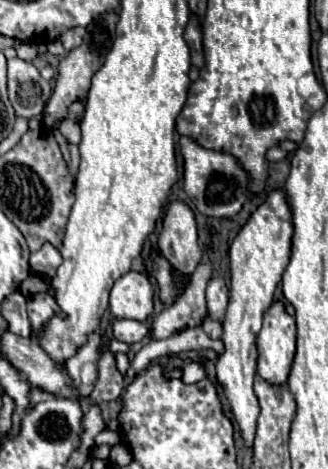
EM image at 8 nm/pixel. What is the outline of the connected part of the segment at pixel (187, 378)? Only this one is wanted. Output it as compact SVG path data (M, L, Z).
M191 362L191 364L185 366L185 372L183 372L183 382L185 384L199 382L201 378L205 378L205 368L199 362Z

